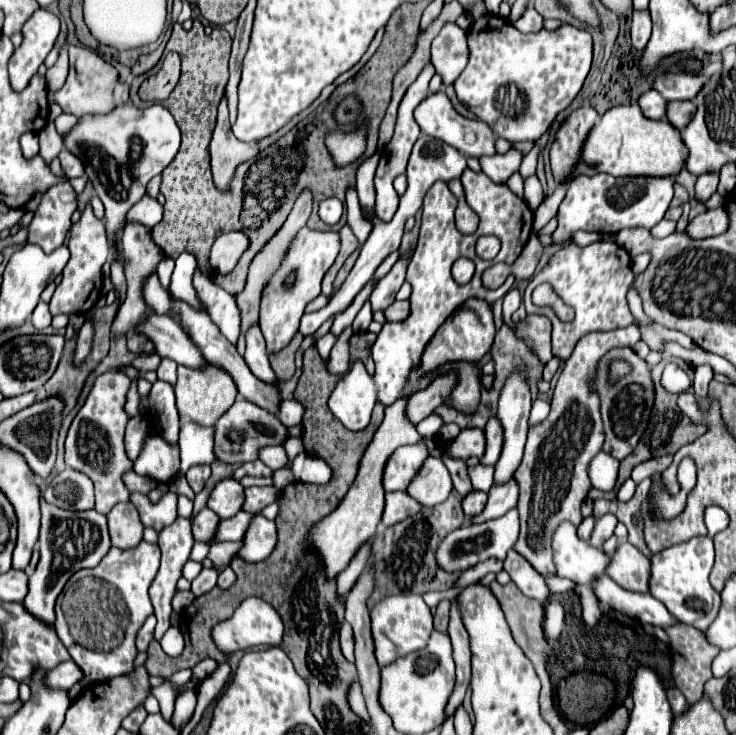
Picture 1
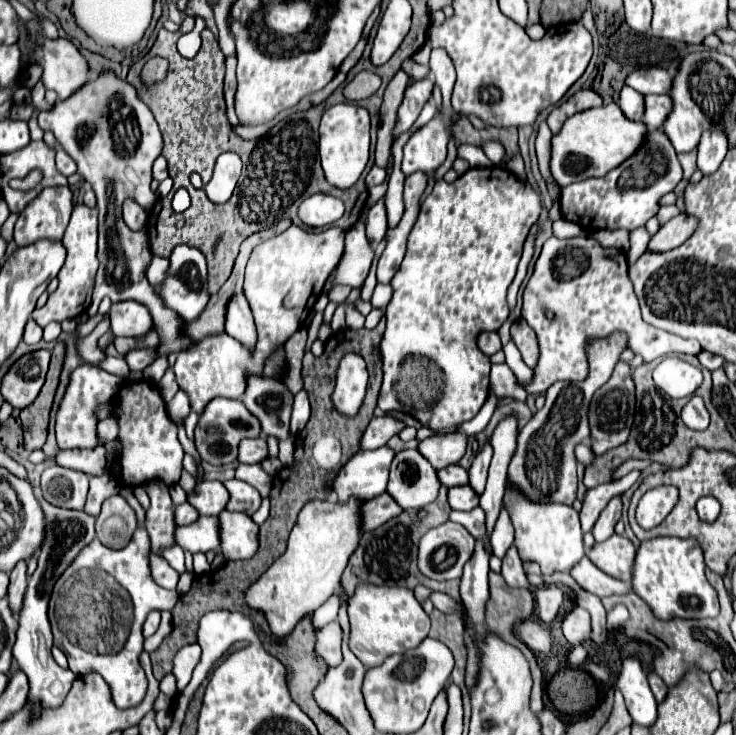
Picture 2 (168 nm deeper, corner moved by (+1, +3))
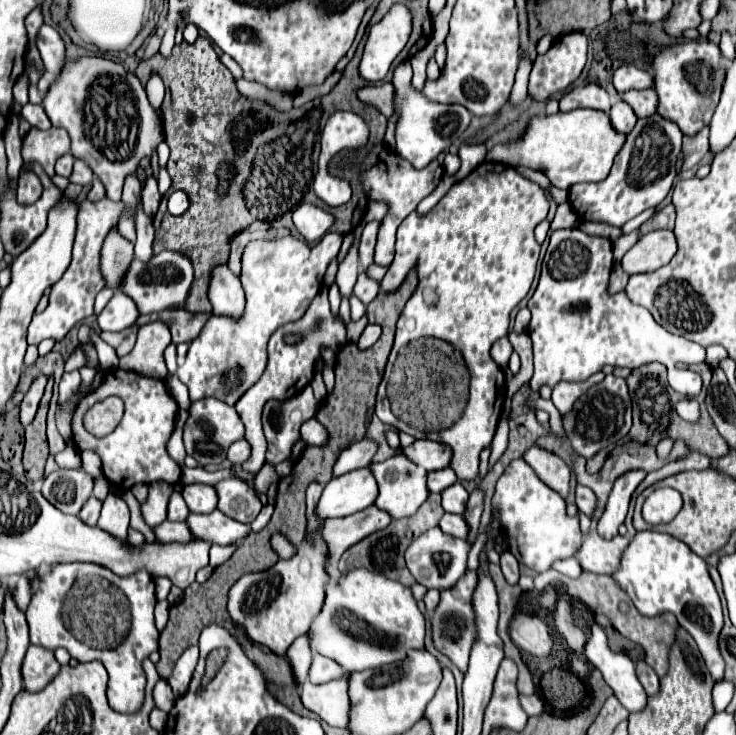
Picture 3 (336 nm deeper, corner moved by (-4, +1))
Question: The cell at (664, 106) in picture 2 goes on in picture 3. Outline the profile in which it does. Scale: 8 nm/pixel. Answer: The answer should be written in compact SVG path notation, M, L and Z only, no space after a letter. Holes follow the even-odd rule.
M647 88L647 90L627 90L627 92L619 94L619 98L633 108L637 118L645 118L645 116L651 116L651 114L657 112L657 94L651 88Z

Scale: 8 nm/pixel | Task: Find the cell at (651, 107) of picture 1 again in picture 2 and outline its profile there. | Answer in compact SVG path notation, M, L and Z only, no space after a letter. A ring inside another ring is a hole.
M624 86L620 92L620 108L624 116L634 122L640 122L642 120L642 100L644 100L644 94L634 92L632 88Z

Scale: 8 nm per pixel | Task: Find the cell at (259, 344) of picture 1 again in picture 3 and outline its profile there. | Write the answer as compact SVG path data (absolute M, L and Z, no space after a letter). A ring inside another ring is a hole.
M227 264L215 266L215 270L211 270L211 282L207 294L213 306L213 314L231 318L239 318L243 314L245 292L239 282L239 276L235 276Z

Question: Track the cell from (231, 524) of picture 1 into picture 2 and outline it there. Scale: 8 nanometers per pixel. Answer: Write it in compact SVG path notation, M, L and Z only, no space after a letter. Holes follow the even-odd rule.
M200 516L190 526L176 528L176 542L180 548L194 552L220 550L218 538L218 516Z

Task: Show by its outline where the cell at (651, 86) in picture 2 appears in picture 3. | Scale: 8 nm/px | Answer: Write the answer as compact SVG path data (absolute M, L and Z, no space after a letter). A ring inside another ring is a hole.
M625 64L613 72L613 86L617 92L625 92L625 90L633 90L633 88L643 90L643 88L653 86L653 76L649 72L635 68L633 64Z

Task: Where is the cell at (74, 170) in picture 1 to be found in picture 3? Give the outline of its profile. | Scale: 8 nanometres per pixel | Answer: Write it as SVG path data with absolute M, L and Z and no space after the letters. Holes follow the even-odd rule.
M65 154L65 156L61 156L59 160L57 160L57 164L55 164L55 172L59 174L59 176L69 176L71 174L71 170L73 170L73 154Z

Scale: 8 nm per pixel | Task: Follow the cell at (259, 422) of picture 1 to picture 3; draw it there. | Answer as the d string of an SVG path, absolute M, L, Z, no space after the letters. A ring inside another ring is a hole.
M215 398L197 400L189 406L189 418L183 428L183 444L185 452L193 456L201 466L207 464L223 464L227 456L227 448L243 438L243 422L233 406L227 406L225 402L219 402Z

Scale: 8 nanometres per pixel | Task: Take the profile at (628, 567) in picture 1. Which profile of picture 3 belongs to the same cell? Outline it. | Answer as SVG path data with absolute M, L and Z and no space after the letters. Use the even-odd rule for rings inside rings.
M595 528L583 534L583 544L577 550L575 558L579 560L581 568L593 574L613 574L619 568L621 554L627 548L629 540L625 536L615 536L605 540L597 534Z

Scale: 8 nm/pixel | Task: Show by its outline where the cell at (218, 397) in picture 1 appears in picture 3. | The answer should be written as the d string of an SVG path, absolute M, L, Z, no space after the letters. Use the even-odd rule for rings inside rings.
M325 234L317 244L309 246L293 236L281 238L281 240L253 240L245 246L243 258L241 258L241 284L245 290L245 310L241 318L227 318L227 316L211 316L207 324L203 326L201 334L191 342L191 348L187 352L187 360L177 370L177 378L189 388L189 398L201 400L201 398L217 398L221 402L227 402L229 406L235 406L235 402L261 378L265 366L267 366L267 342L269 336L283 324L299 320L315 294L319 294L323 284L323 274L327 270L327 264L337 256L341 248L341 234Z

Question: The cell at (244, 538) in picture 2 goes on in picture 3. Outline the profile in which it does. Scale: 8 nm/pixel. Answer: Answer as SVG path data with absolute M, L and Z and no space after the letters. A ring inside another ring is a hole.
M213 510L211 514L189 514L187 526L195 538L213 542L213 544L241 544L243 538L251 532L249 526L241 522L233 522L233 518L227 518L223 512Z

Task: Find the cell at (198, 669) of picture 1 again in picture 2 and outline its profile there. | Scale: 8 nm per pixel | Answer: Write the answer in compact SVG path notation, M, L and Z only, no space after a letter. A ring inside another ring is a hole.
M188 644L182 650L178 650L178 654L174 658L174 670L172 670L172 674L178 680L178 690L186 688L186 684L190 682L192 670L198 664L200 656L202 656L202 652L200 652L198 644Z

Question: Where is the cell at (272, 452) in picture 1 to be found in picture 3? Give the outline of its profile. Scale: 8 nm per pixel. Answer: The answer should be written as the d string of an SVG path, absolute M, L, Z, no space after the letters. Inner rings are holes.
M237 440L237 442L233 442L231 448L227 450L227 460L229 460L231 464L241 464L241 462L247 460L249 454L251 454L251 446L249 446L247 442L243 442L243 440Z

